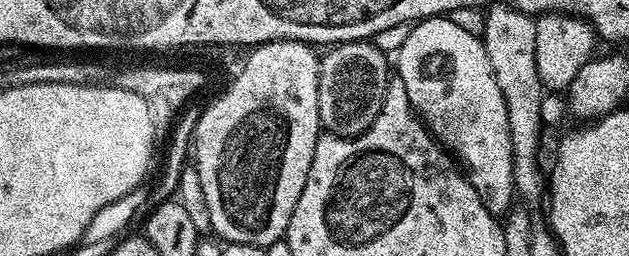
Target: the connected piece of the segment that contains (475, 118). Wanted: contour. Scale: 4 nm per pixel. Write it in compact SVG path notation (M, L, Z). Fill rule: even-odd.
M431 16L429 20L421 20L409 27L406 42L402 42L400 51L395 53L394 68L400 71L397 72L398 79L402 86L406 86L406 98L410 98L413 112L462 165L470 186L474 186L474 190L478 190L478 198L482 198L482 206L486 206L492 216L503 218L518 193L514 182L514 158L510 122L506 118L506 98L502 98L502 90L498 90L498 81L494 79L490 58L486 58L483 39L462 30L462 26L457 26L448 16Z

